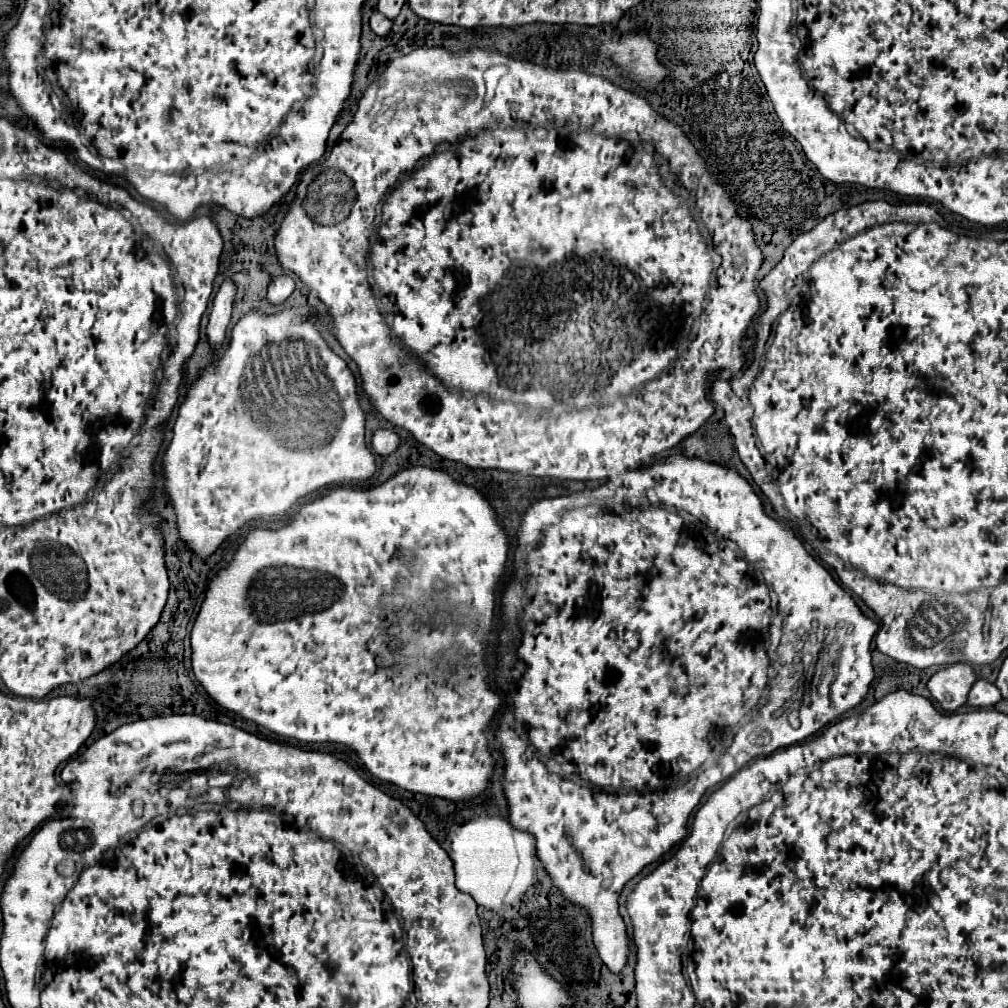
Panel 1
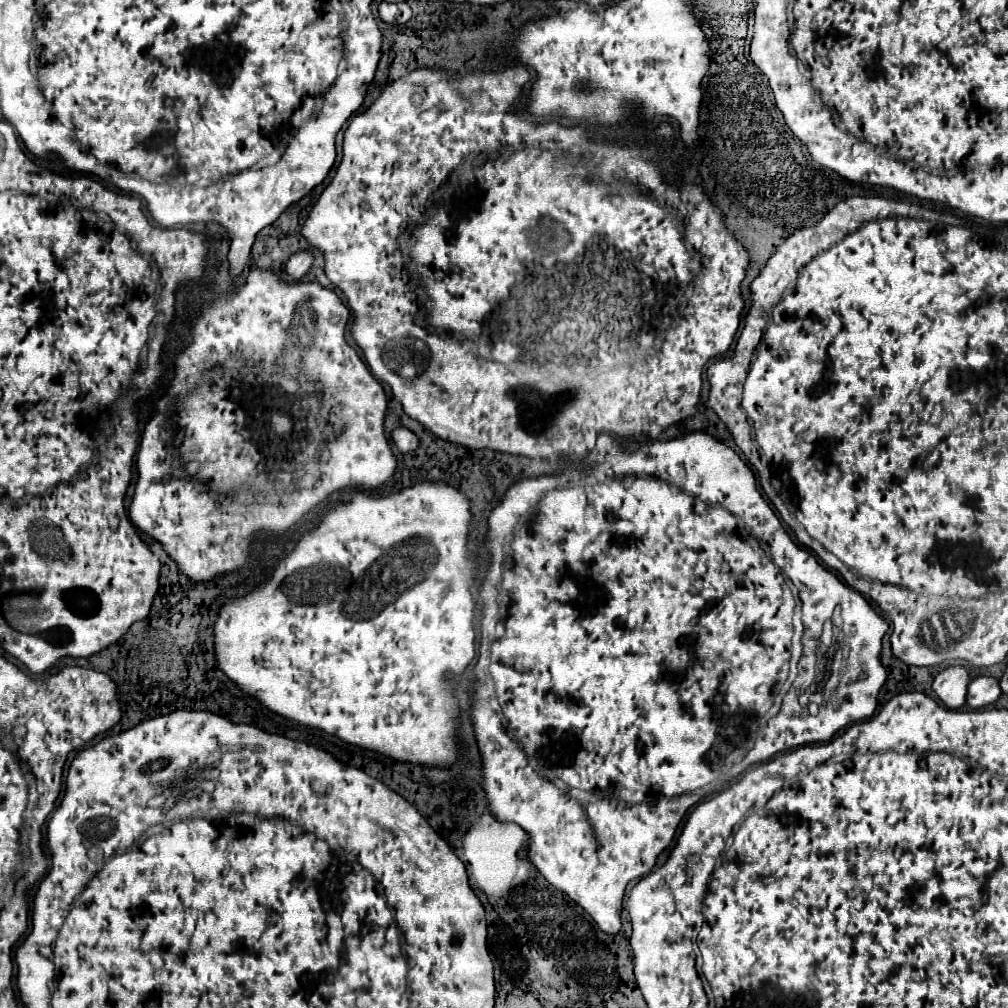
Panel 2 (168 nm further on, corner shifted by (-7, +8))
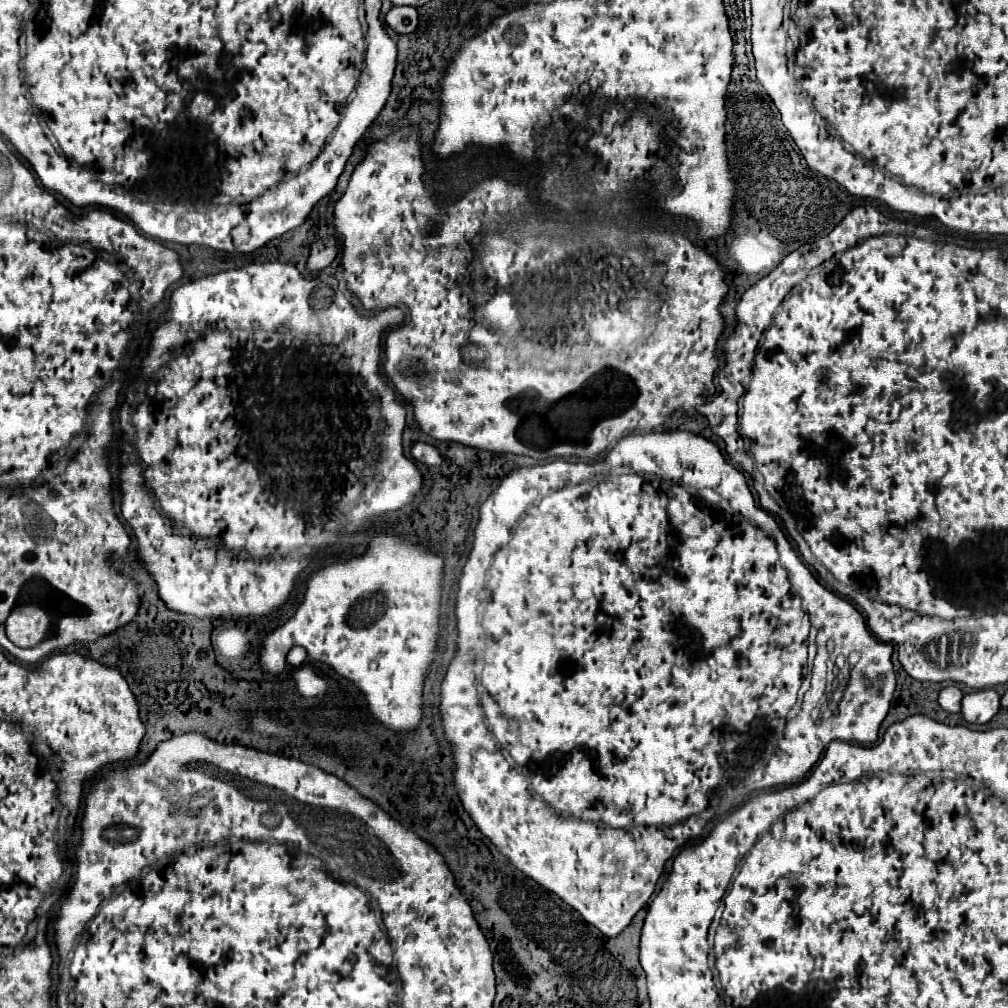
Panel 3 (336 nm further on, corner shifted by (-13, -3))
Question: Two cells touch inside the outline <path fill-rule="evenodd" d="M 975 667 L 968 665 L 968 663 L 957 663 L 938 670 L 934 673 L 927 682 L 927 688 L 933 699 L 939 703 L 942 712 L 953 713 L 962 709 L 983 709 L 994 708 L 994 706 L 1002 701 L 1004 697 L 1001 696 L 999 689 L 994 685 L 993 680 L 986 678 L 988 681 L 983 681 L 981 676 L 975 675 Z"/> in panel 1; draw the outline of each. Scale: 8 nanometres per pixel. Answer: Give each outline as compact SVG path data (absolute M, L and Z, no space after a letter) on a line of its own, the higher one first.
M957 663L944 666L929 678L927 688L942 712L965 709L969 691L978 677L973 671L976 671L975 667L968 663Z
M979 676L973 683L966 701L967 709L994 708L999 701L1003 700L1004 697L1001 696L993 680L986 679L988 681L983 681Z

